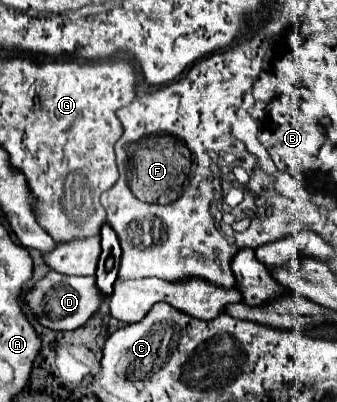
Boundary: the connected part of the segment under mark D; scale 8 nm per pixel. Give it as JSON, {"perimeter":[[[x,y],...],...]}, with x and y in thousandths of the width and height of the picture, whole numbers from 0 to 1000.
{"perimeter":[[[154,672],[131,697],[71,731],[71,756],[89,771],[89,786],[113,786],[131,811],[154,821],[226,821],[291,776],[315,741],[320,736],[291,736],[291,716],[279,716],[279,687],[184,687],[178,677]]]}

